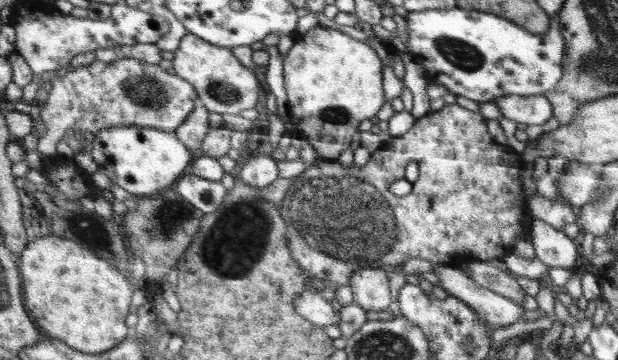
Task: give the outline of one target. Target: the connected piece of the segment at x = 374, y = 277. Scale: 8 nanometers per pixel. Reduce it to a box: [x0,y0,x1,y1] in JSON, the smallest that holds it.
[350,268,391,315]

